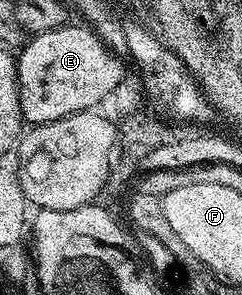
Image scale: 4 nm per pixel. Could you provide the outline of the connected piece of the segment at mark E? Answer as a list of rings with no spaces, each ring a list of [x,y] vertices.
[[[67,23],[58,29],[35,33],[21,46],[17,54],[18,94],[23,122],[31,126],[47,125],[73,113],[84,113],[98,107],[110,92],[117,90],[122,81],[120,57],[101,40],[94,29],[85,24]]]

